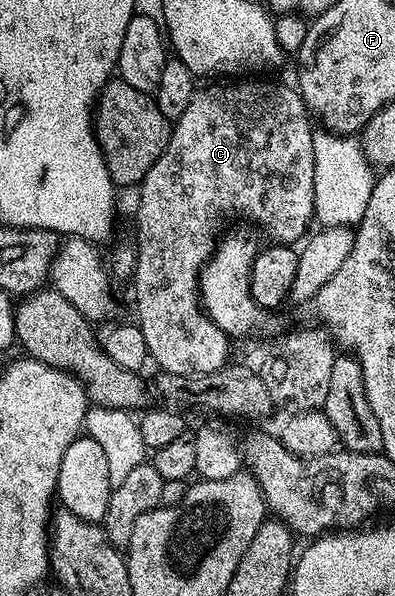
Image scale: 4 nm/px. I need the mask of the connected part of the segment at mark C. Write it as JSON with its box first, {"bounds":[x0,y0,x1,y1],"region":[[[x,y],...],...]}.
{"bounds":[134,78,316,374],"region":[[[242,78],[239,80],[226,80],[224,84],[212,84],[210,86],[199,87],[197,92],[190,100],[189,107],[183,112],[180,118],[175,119],[173,123],[171,140],[168,141],[166,149],[162,152],[162,156],[158,156],[158,160],[150,168],[150,172],[146,172],[144,181],[139,183],[138,191],[140,190],[140,203],[136,206],[136,246],[135,246],[135,256],[136,265],[134,267],[134,279],[136,278],[136,315],[134,315],[135,321],[142,328],[142,336],[146,336],[146,348],[148,349],[149,359],[153,363],[157,362],[159,369],[166,373],[180,373],[180,374],[206,374],[210,373],[212,370],[217,368],[218,364],[224,364],[229,361],[230,356],[228,356],[228,342],[230,342],[230,336],[225,330],[220,328],[218,324],[214,324],[214,320],[210,320],[210,316],[204,313],[202,309],[202,303],[200,300],[200,271],[203,270],[204,265],[208,262],[209,258],[212,256],[213,250],[216,249],[218,245],[218,235],[221,233],[220,221],[223,220],[224,214],[241,214],[244,218],[249,218],[252,222],[257,222],[266,233],[269,234],[271,241],[276,244],[296,244],[296,241],[303,239],[305,235],[309,233],[308,225],[313,225],[314,215],[316,209],[314,208],[314,146],[313,146],[313,136],[315,134],[314,126],[311,126],[310,120],[312,120],[310,111],[304,102],[304,98],[301,97],[299,91],[292,85],[286,86],[278,82],[268,82],[260,78]]]}

